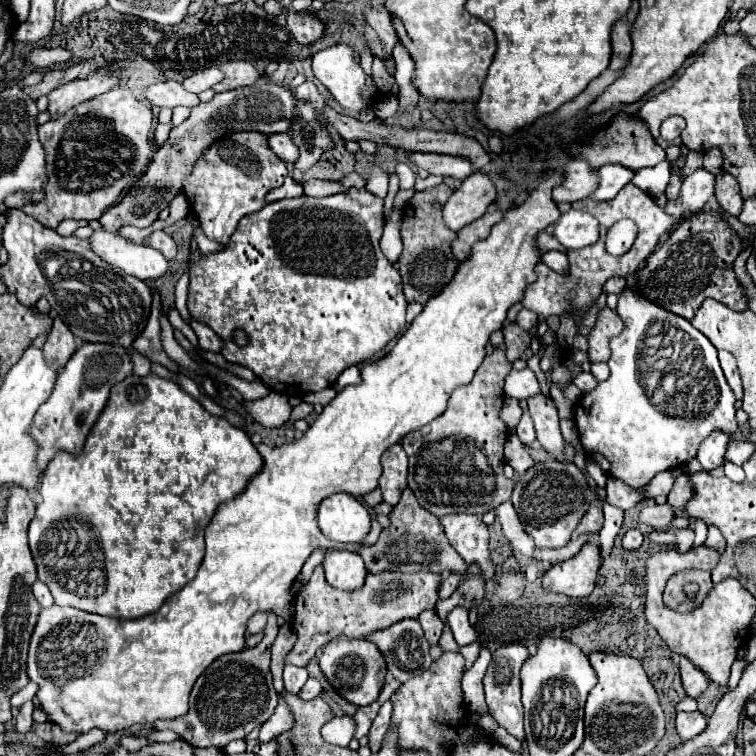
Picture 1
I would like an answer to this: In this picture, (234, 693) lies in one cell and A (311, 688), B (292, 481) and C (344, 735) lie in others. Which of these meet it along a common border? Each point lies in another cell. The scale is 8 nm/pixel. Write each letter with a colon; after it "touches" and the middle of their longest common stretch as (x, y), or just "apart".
A: apart
B: touches (194, 684)
C: apart

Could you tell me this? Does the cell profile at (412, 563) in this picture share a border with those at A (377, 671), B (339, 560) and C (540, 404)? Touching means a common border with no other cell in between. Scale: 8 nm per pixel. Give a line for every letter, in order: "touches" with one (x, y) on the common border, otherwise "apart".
A: apart
B: touches (363, 561)
C: apart

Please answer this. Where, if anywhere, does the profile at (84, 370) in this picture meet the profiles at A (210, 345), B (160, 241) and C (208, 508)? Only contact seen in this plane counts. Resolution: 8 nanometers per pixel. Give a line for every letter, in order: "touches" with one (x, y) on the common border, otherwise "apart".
A: apart
B: apart
C: touches (90, 428)

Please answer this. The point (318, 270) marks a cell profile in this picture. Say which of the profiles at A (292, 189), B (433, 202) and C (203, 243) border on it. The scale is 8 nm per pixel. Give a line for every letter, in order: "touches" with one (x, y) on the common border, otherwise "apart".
A: touches (284, 198)
B: touches (401, 283)
C: touches (214, 251)

